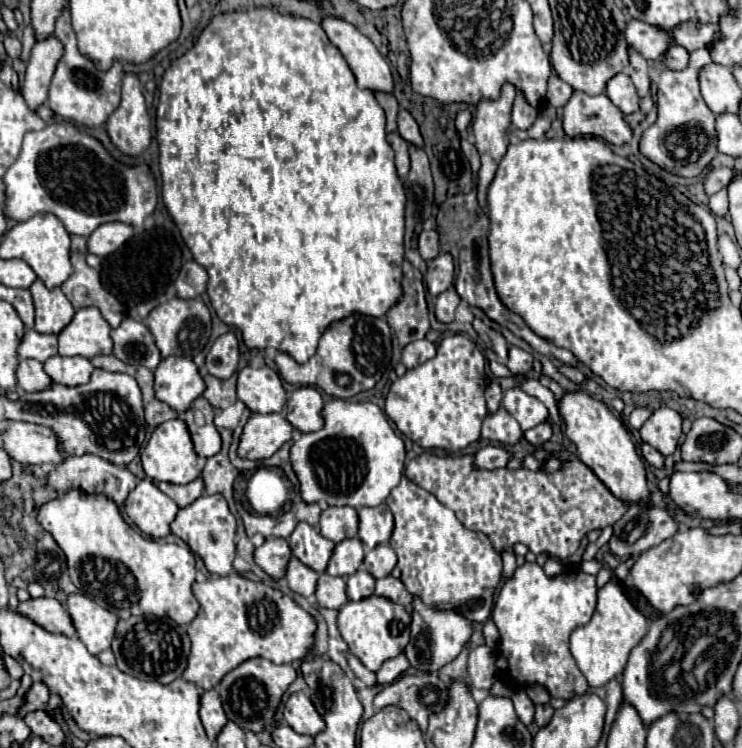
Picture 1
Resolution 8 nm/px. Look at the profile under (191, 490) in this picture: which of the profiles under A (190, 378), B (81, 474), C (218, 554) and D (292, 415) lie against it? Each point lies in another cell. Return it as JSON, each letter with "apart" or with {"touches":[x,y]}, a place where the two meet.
{"A":"apart","B":"apart","C":{"touches":[192,502]},"D":"apart"}

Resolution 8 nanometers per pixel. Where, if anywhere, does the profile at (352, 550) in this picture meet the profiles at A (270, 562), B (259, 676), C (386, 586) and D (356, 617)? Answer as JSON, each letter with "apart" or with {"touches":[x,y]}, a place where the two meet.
{"A":"apart","B":"apart","C":"apart","D":"apart"}

